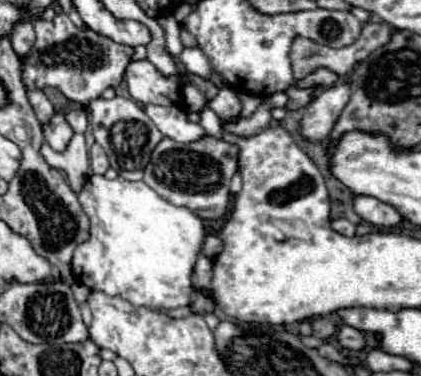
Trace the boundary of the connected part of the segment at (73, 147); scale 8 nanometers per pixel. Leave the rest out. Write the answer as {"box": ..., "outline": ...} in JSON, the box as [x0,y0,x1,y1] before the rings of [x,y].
{"box":[41,134,89,192],"outline":[[[75,134],[63,152],[55,152],[47,144],[43,144],[41,154],[51,168],[63,170],[67,174],[69,184],[75,192],[83,188],[89,170],[89,154],[87,154],[87,144],[83,134]]]}

